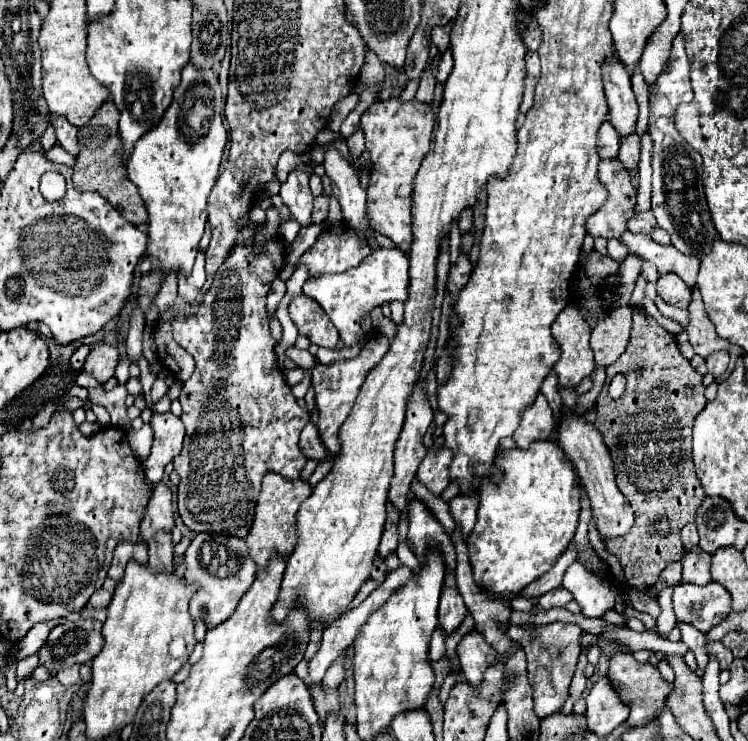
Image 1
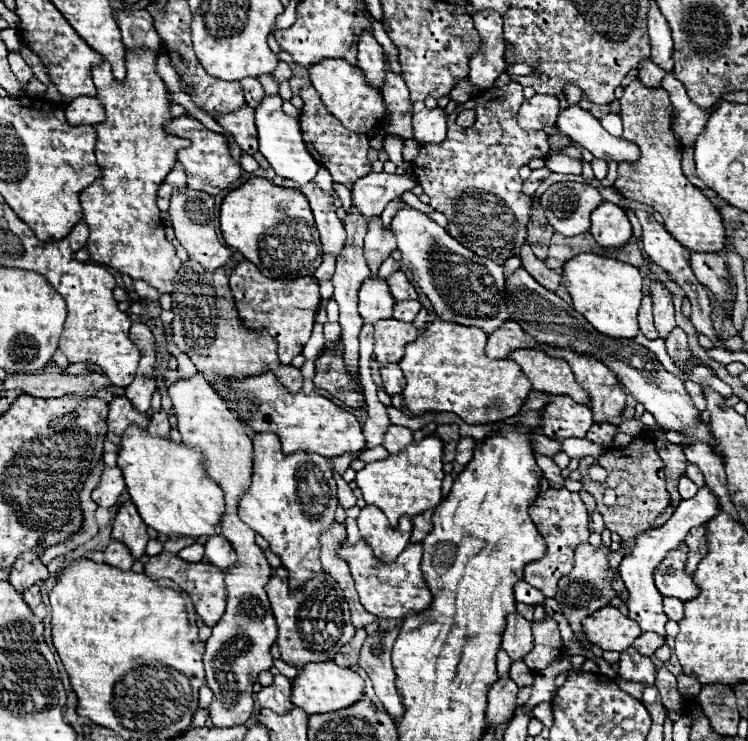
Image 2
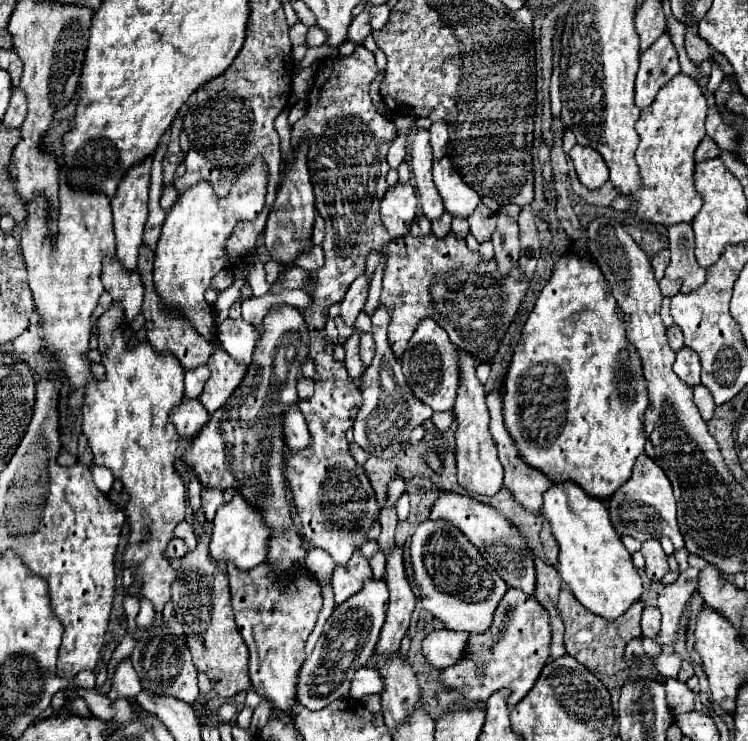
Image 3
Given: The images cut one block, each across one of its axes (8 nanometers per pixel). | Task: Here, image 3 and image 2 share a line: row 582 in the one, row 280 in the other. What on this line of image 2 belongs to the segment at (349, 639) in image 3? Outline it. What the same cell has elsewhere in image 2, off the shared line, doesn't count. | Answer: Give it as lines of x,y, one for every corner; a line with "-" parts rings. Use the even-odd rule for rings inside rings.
370,274
370,278
364,280
358,292
358,310
366,324
374,324
378,320
392,318
392,306
394,298
388,290
386,278
378,274

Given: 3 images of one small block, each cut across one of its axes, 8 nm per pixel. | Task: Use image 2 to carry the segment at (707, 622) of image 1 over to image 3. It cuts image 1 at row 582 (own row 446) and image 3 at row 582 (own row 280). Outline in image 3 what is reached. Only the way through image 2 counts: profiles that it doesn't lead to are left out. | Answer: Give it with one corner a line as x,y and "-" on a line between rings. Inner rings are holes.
440,492
440,498
436,500
436,504
430,512
430,520
434,520
434,518
438,518
438,520
442,518
442,520
456,524
510,588
518,588
518,590
526,592
528,596
534,596
534,588
536,588
534,552
530,550
528,542
518,532
514,522
504,518
496,508
482,504
470,496
456,494
456,492

